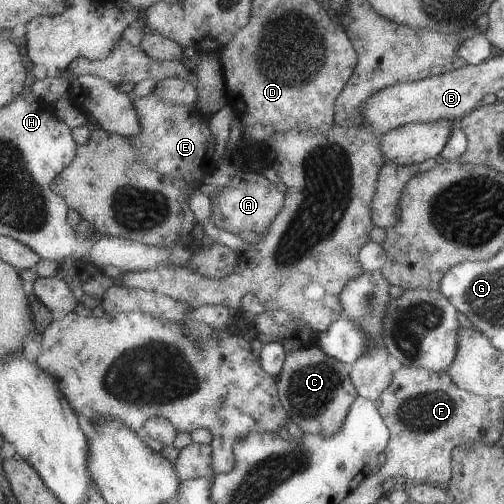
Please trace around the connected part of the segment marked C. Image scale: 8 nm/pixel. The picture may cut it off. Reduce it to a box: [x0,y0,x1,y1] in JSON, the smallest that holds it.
[277,345,359,438]

